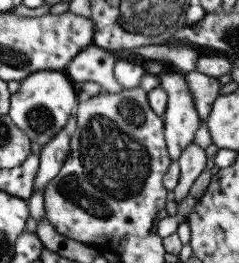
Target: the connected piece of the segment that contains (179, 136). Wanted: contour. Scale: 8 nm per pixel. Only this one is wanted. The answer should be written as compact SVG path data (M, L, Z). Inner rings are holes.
M183 73L156 76L158 87L166 94L162 135L169 159L173 160L192 143L197 128L203 123L195 112L192 95L186 89Z

